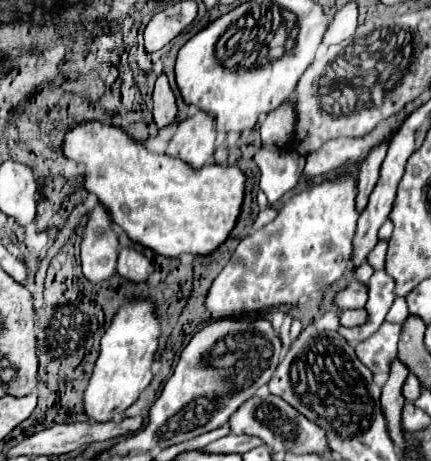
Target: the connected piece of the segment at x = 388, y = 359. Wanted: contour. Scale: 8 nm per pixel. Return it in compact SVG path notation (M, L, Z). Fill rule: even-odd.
M383 322L373 336L355 346L359 360L371 370L374 382L380 387L389 377L391 362L397 360L397 342L401 328L403 324Z

